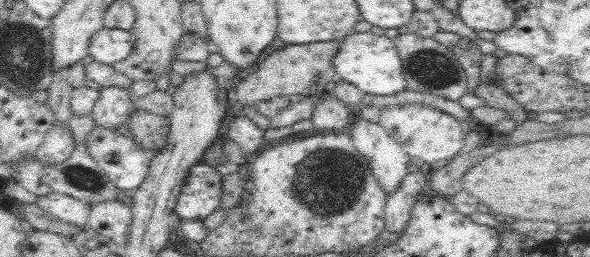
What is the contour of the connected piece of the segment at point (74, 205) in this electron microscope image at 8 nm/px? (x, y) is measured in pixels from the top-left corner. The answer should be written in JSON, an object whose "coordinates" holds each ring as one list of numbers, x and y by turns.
{"coordinates":[[52,192,43,196,37,196,38,207,42,211,50,213,66,224,74,224,78,227,86,227,90,213,90,204,70,195]]}

